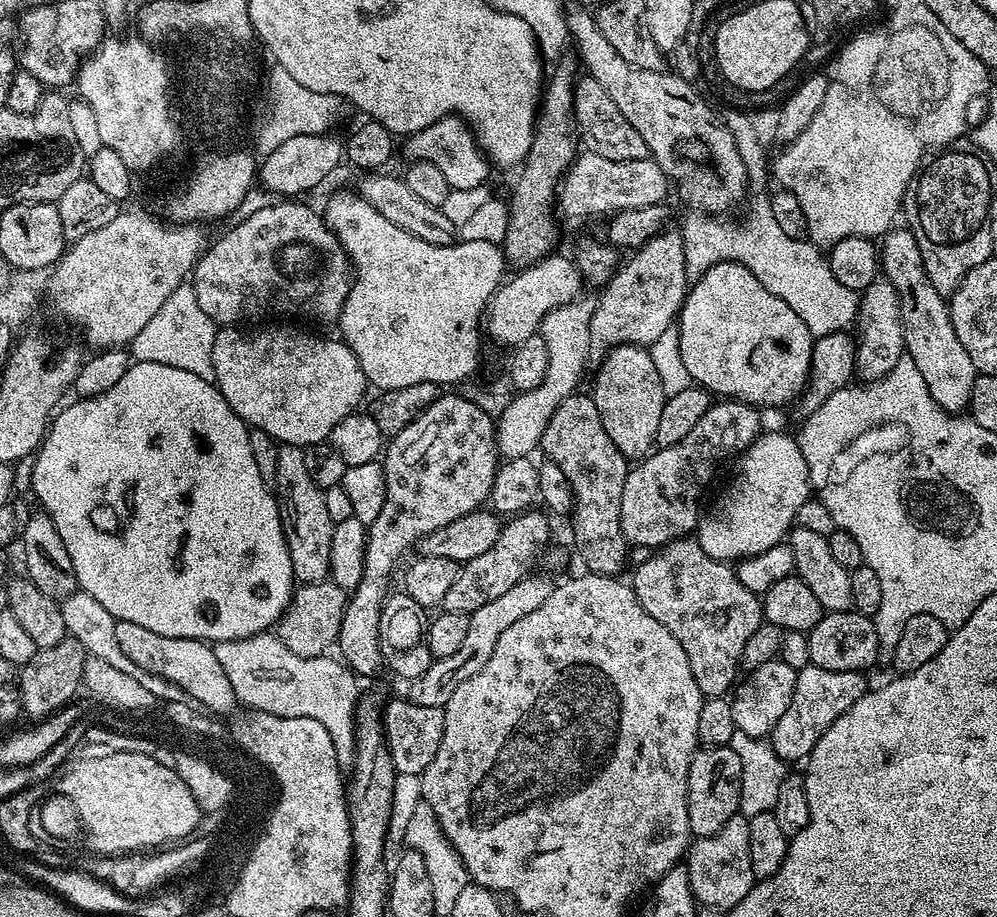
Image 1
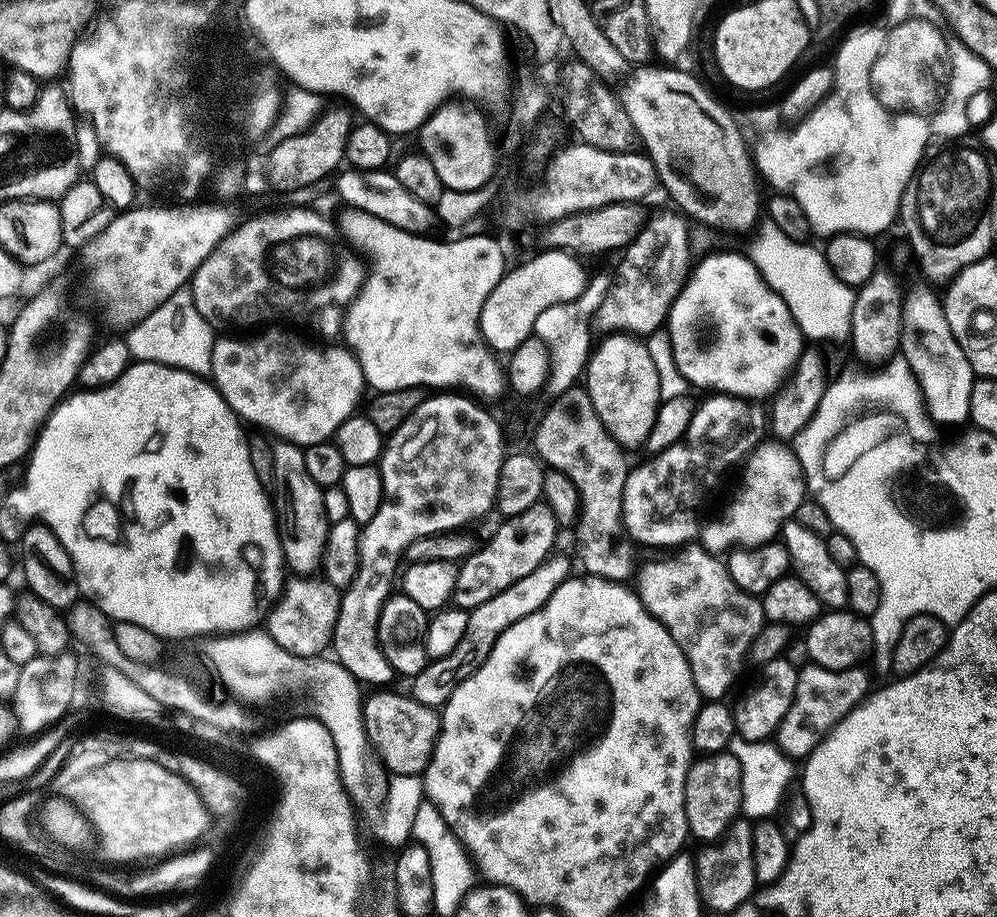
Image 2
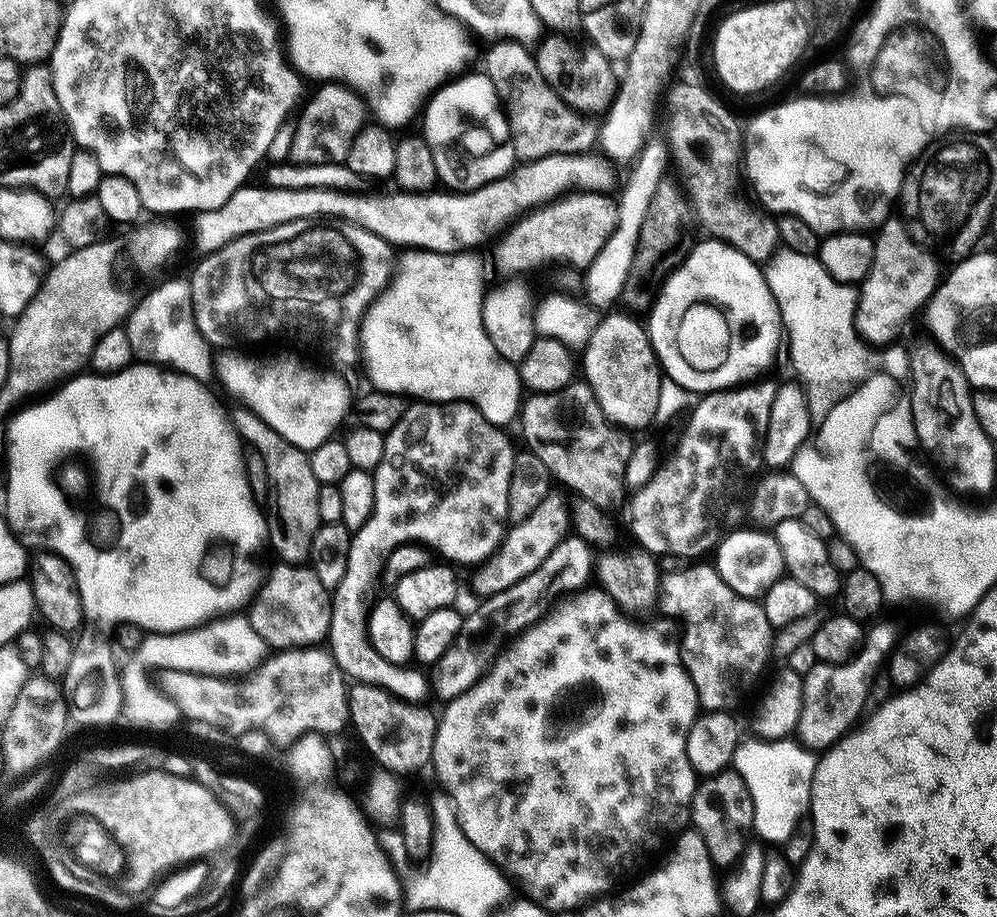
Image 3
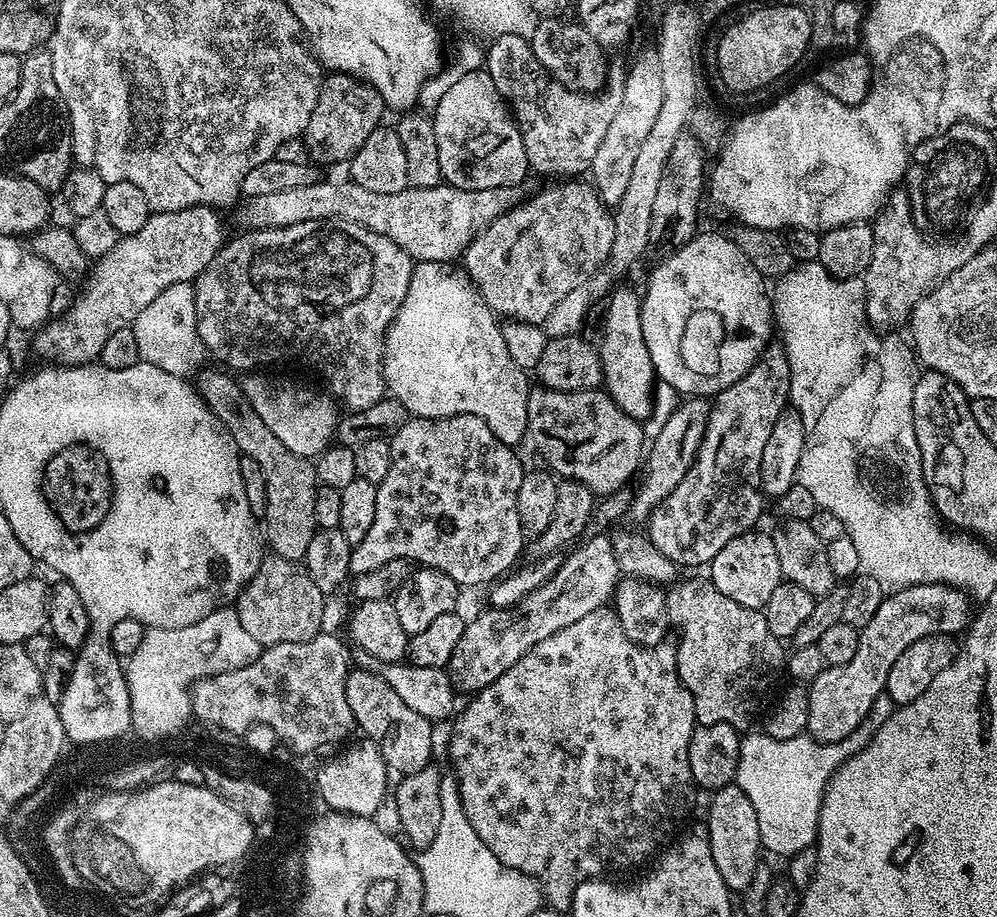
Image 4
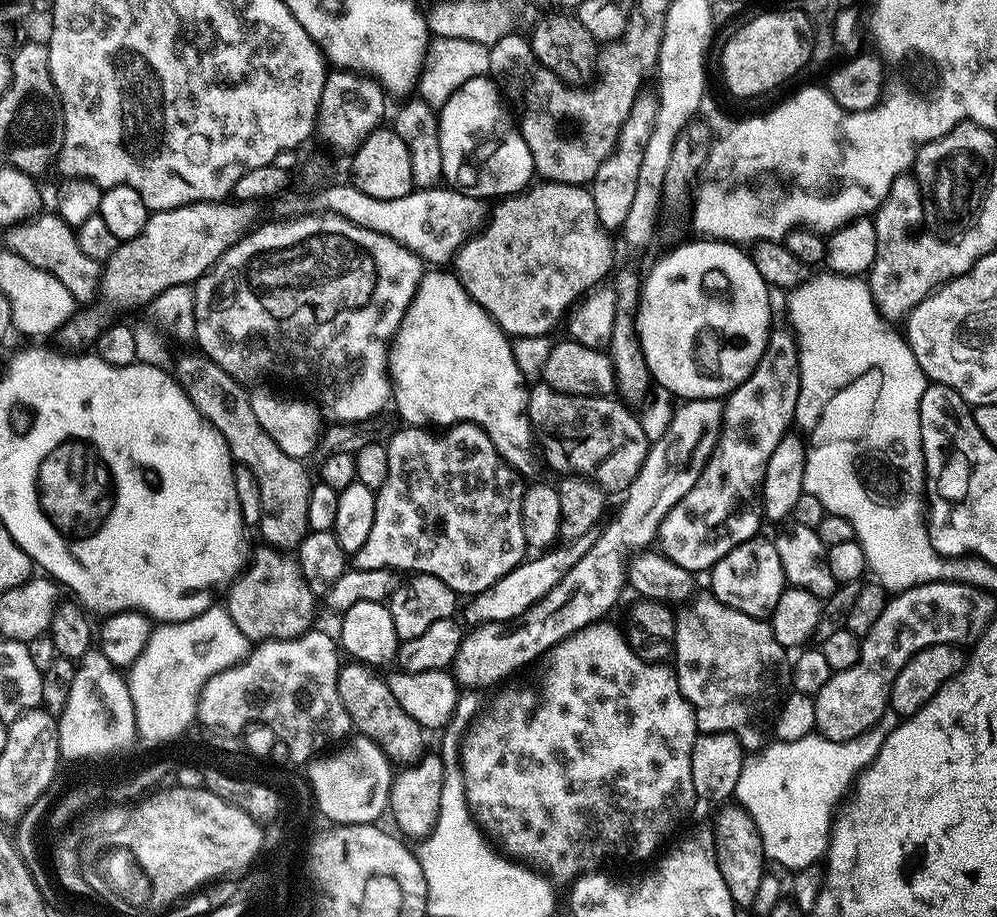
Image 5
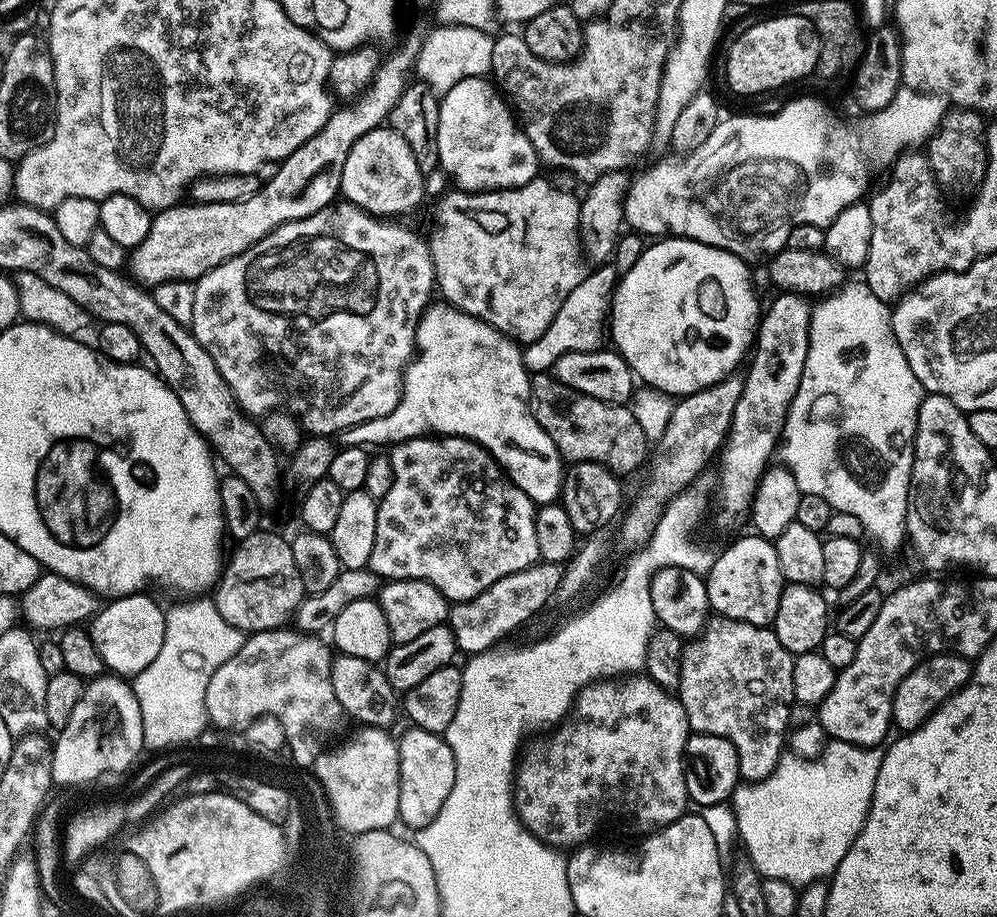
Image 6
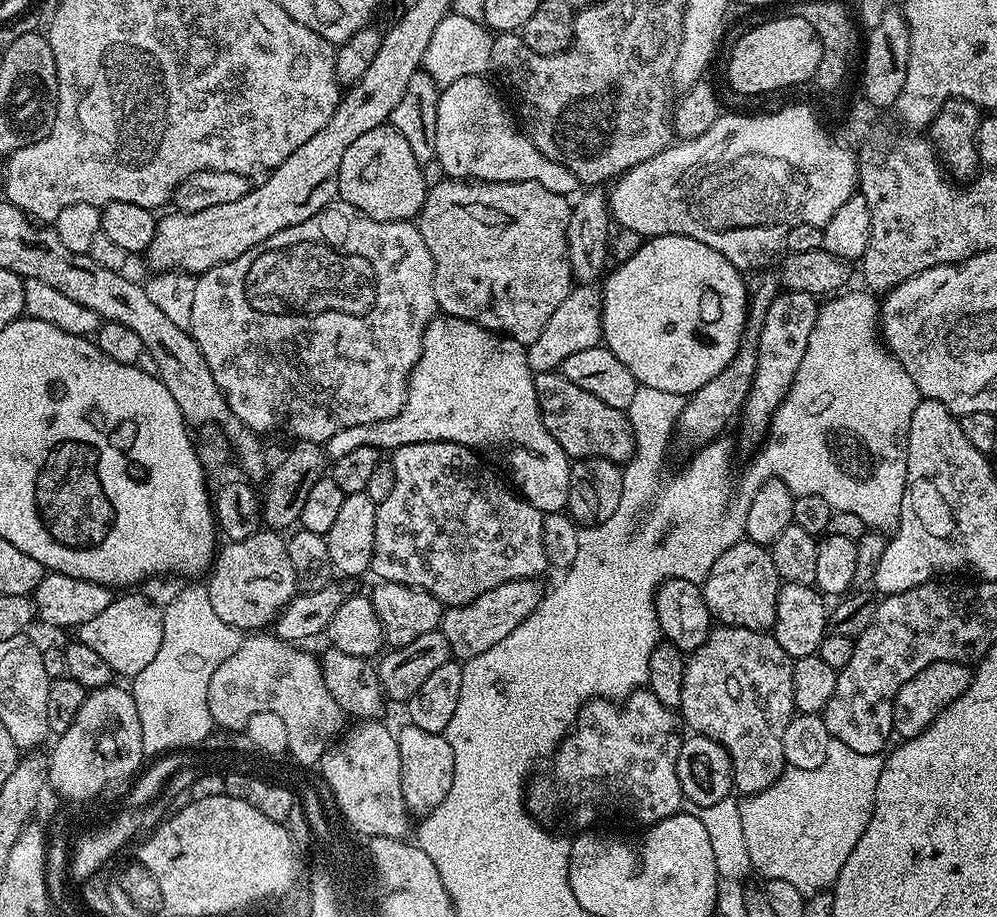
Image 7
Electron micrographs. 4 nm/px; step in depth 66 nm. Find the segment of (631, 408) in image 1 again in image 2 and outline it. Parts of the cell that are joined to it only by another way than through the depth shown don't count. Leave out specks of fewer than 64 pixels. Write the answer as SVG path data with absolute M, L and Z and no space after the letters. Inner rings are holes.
M608 334L605 340L595 345L588 357L586 369L586 391L598 418L606 426L610 435L625 450L644 446L654 427L655 416L659 412L661 399L659 394L658 373L650 350L643 339L631 334Z

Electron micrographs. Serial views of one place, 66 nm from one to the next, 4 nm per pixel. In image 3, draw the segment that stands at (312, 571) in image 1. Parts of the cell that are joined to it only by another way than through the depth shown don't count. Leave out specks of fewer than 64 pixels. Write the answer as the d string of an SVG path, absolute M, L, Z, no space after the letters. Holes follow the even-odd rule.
M243 406L231 409L230 419L236 433L248 448L258 450L266 462L266 474L271 491L276 496L276 508L267 509L268 544L280 555L279 559L286 564L304 564L310 554L310 546L314 542L314 534L320 529L320 515L318 514L318 478L310 470L310 458L305 449L294 446L278 434L258 414Z

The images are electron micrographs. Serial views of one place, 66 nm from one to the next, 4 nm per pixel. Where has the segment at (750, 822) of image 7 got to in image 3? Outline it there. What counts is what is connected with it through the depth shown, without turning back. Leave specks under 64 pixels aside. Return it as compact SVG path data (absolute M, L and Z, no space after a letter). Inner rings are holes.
M790 738L751 739L743 739L736 747L732 766L750 790L755 812L753 829L757 837L768 844L784 842L793 834L799 818L809 811L818 758L811 749Z

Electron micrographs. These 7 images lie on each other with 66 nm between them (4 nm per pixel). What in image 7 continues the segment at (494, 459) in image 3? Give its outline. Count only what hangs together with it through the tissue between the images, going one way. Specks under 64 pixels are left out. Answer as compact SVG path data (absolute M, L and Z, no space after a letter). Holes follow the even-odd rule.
M431 440L407 444L395 449L390 459L394 466L394 490L390 490L390 498L376 505L376 537L374 538L374 554L372 555L371 571L380 575L381 581L398 580L409 584L411 588L424 588L440 601L441 605L469 604L474 598L486 594L486 590L494 590L494 586L502 586L511 580L526 580L539 577L543 568L549 567L546 550L540 537L541 513L537 512L523 496L517 494L503 479L499 480L486 465L483 464L479 451L467 448L465 444L455 444L445 440Z

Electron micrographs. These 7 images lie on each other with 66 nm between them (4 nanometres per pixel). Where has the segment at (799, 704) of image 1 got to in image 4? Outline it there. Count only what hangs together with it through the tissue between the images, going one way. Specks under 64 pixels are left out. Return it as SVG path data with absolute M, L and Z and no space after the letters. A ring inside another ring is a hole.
M919 584L885 595L882 606L878 606L878 614L874 614L868 625L860 629L858 654L854 654L854 658L845 664L825 666L807 685L807 735L820 744L847 740L866 718L874 698L887 689L890 666L894 666L898 654L902 654L902 650L918 638L963 633L970 620L967 602L962 592L944 584Z

